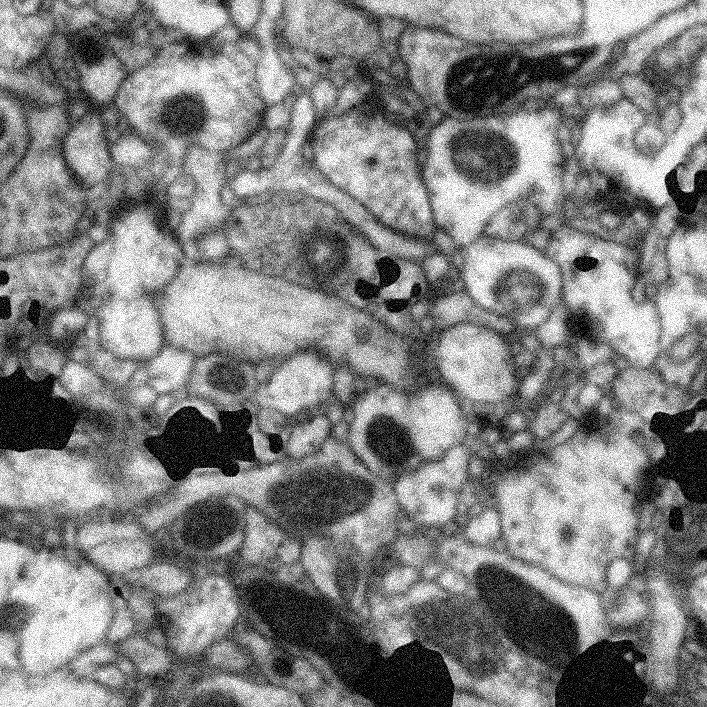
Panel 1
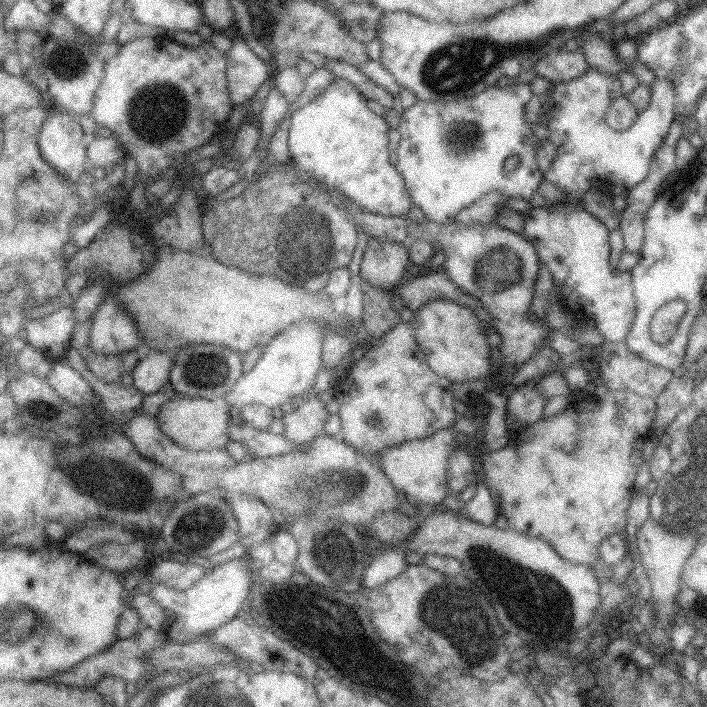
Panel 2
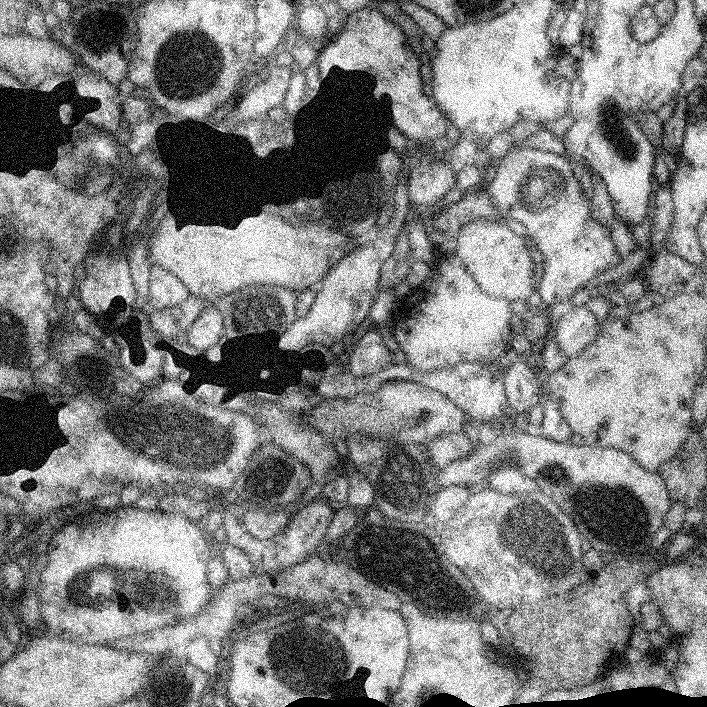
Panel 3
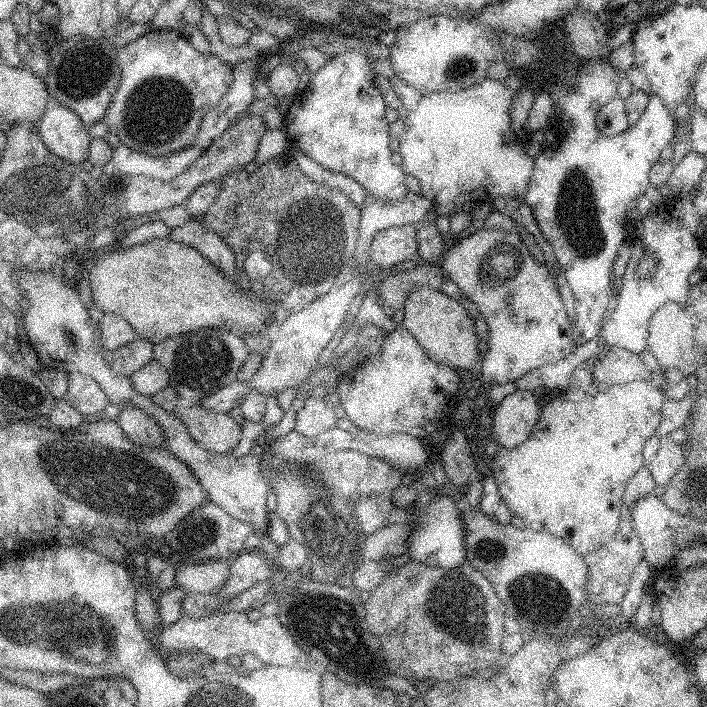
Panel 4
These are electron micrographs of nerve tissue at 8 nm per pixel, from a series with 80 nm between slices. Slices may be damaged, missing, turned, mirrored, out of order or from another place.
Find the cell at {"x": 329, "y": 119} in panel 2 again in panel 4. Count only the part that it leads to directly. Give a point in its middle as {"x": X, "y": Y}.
{"x": 340, "y": 121}

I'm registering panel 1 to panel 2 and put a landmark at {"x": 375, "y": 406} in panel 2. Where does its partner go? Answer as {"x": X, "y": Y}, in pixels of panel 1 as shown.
{"x": 387, "y": 418}

